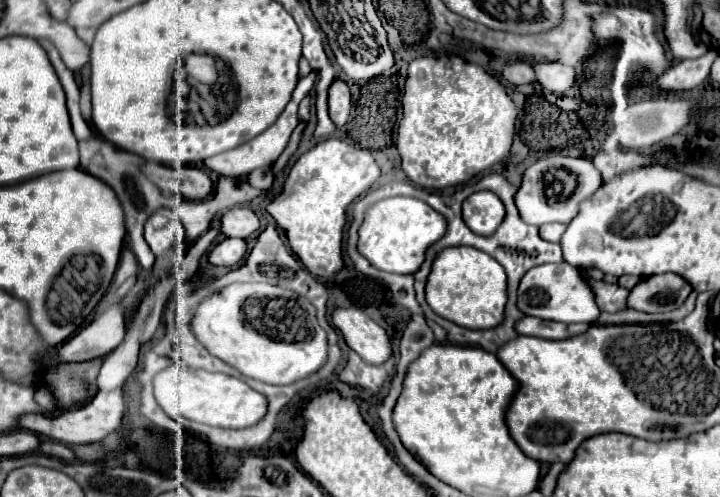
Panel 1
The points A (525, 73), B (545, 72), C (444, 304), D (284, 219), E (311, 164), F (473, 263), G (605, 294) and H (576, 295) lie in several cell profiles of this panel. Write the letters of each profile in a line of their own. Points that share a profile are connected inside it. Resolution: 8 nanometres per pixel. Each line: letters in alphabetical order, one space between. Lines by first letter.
A
B
C F
D E
G
H

